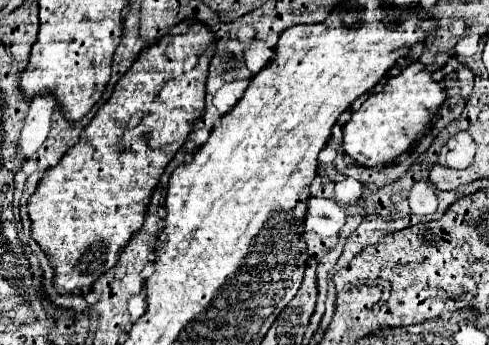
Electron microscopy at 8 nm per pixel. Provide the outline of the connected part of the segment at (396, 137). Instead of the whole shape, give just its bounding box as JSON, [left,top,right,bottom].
[344,61,446,167]

